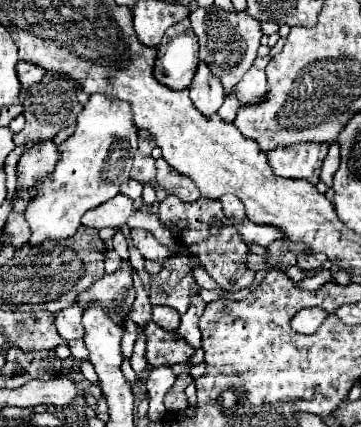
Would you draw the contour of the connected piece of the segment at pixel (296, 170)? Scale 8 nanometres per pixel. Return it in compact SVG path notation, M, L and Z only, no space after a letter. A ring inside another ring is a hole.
M294 144L272 150L268 160L276 176L302 178L310 184L316 184L320 180L320 168L326 154L328 144Z

